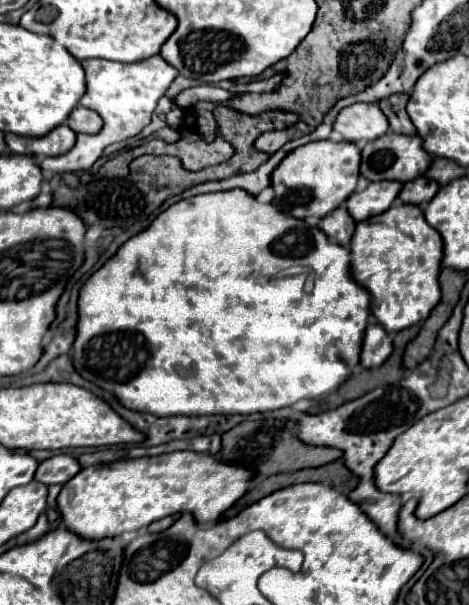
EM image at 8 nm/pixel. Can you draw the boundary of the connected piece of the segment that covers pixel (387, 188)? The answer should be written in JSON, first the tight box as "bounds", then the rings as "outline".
{"bounds":[345,181,401,221],"outline":[[[379,181],[379,183],[369,183],[365,191],[355,191],[349,195],[345,201],[345,207],[349,215],[355,221],[365,221],[369,217],[381,215],[391,207],[399,193],[401,185],[395,181]]]}

